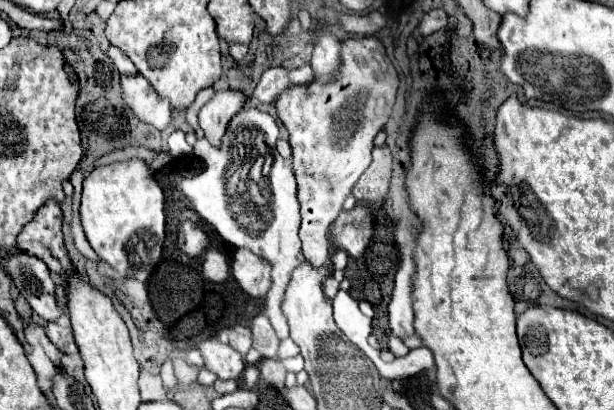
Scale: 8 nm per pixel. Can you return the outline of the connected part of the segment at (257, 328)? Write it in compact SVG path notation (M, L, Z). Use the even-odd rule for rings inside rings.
M258 315L252 321L252 347L262 355L262 357L276 357L278 353L278 343L280 339L276 337L270 321L266 315Z

